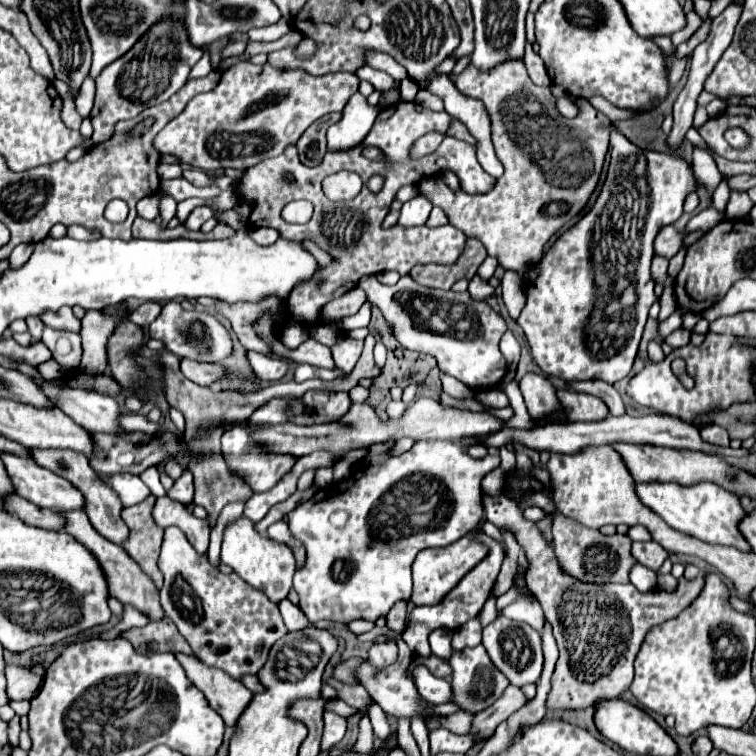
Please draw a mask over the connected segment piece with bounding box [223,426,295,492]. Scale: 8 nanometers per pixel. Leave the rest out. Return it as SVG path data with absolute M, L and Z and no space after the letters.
M237 426L223 436L225 462L231 470L237 470L253 492L271 490L295 464L293 456L271 454L247 442L247 430Z

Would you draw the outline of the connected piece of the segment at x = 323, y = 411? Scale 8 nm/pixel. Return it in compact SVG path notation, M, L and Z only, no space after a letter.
M307 392L301 402L313 410L313 416L295 416L289 422L299 424L299 426L309 426L309 424L323 424L323 422L335 422L339 420L351 406L349 394L347 392Z

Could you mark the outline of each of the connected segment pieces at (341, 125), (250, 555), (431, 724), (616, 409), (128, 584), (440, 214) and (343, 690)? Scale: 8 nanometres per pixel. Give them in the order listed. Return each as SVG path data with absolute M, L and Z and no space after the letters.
M359 92L353 94L343 108L341 120L327 130L329 150L347 150L361 144L369 134L379 110L379 106L371 106Z
M237 518L225 526L223 532L223 548L221 548L221 562L231 566L247 584L261 590L273 602L281 602L287 598L291 590L291 580L295 574L295 558L291 550L281 544L273 542L267 536L255 530L255 524L249 518Z
M459 711L454 714L430 719L426 722L426 727L429 731L446 728L455 734L462 735L469 732L473 716L475 714Z
M601 380L569 382L569 388L571 388L571 390L577 390L577 392L593 394L593 396L601 398L601 400L607 404L607 408L609 408L609 412L611 412L613 416L619 416L619 414L625 412L625 408L623 408L623 400L621 400L619 392L617 392L611 384L607 384L607 382L601 382Z
M71 510L69 514L61 514L65 518L65 522L69 522L69 526L65 526L65 532L71 534L77 542L81 542L99 562L105 580L109 582L109 594L115 596L121 604L131 604L137 610L141 610L143 614L147 614L151 620L161 620L165 614L161 610L159 604L159 590L155 588L155 584L141 572L141 568L129 558L129 554L125 554L125 550L119 544L113 544L109 540L105 540L89 522L87 514L83 510Z
M433 208L431 210L431 216L429 216L429 220L425 222L425 226L429 226L429 228L437 228L437 226L445 226L447 224L447 216L445 216L445 212L441 210L441 208Z
M333 676L327 680L327 684L335 688L335 692L337 692L337 698L339 698L339 700L347 702L347 704L349 704L349 706L353 706L353 708L359 708L361 712L365 712L365 706L367 706L369 702L373 702L373 700L369 698L369 694L361 690L361 686L359 686L359 684L349 686L349 684L337 682Z

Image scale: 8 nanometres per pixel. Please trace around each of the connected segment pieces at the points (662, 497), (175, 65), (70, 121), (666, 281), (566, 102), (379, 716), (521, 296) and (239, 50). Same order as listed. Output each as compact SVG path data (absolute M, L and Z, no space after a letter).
M635 482L637 498L657 512L669 526L689 536L695 536L709 544L735 546L743 552L749 552L749 544L743 534L737 530L739 520L745 516L735 494L729 494L725 488L713 482L699 482L697 486L681 486L675 482Z
M167 18L153 26L125 56L109 64L97 78L97 96L91 110L91 124L95 128L93 142L101 144L113 136L113 124L119 120L135 118L145 108L169 100L185 82L191 68L197 64L203 51L189 44L185 28L179 20Z
M65 98L63 100L63 118L61 118L71 130L79 130L79 126L81 126L81 116L75 112L75 108L73 108L73 102L71 102L71 98Z
M655 256L653 258L653 264L651 264L651 272L653 272L653 280L663 284L663 286L669 286L671 284L671 278L667 276L667 266L669 266L669 260L667 258L661 258L661 256Z
M559 98L557 100L557 110L565 116L565 118L575 118L579 114L579 108L575 104L573 98Z
M375 704L375 710L369 712L369 718L371 718L371 724L375 728L375 734L379 734L381 740L385 740L389 736L389 726L387 726L387 720L385 720L385 712Z
M505 270L503 278L501 278L501 288L503 288L503 302L507 306L507 312L513 320L519 318L519 312L523 310L525 306L525 284L523 280L519 278L517 272L513 270Z
M230 41L229 43L222 51L222 59L241 55L248 44L245 41Z

